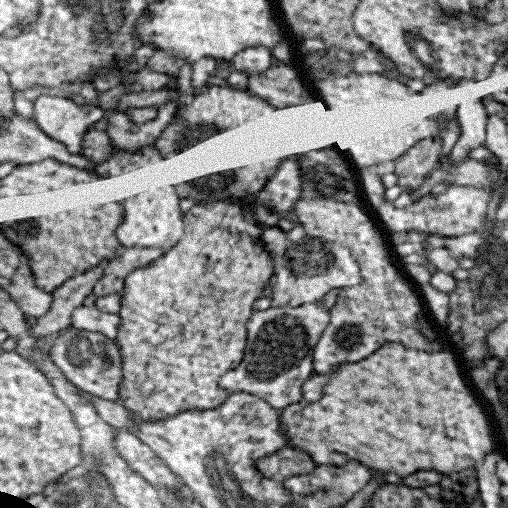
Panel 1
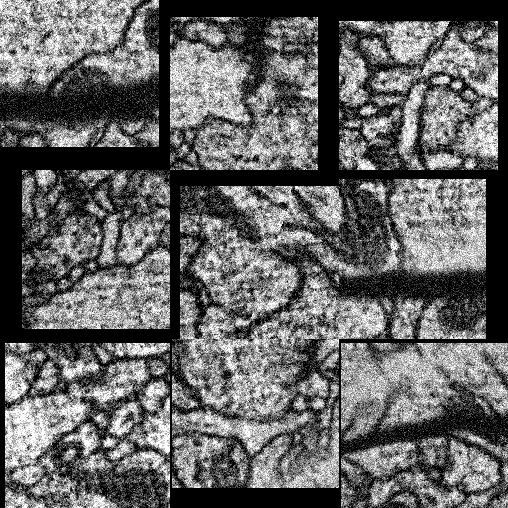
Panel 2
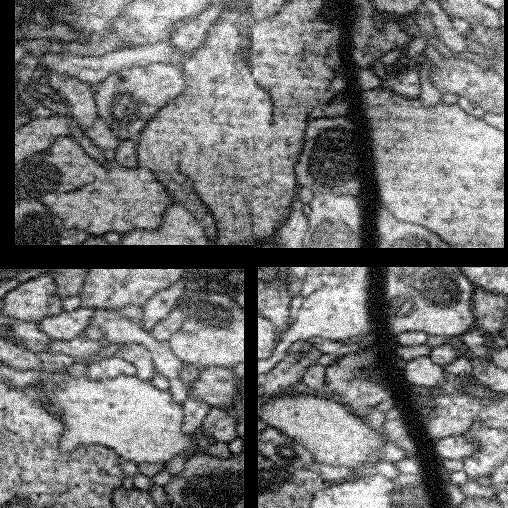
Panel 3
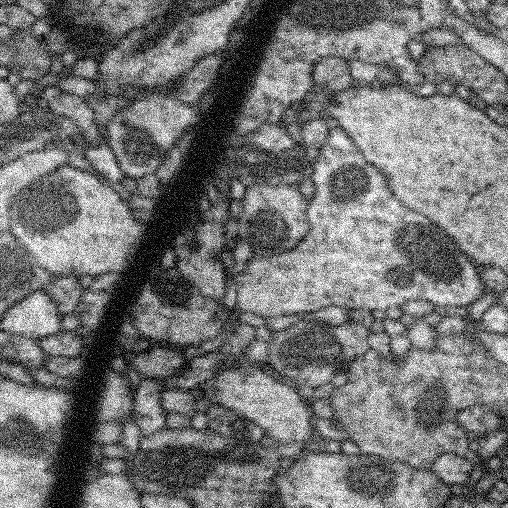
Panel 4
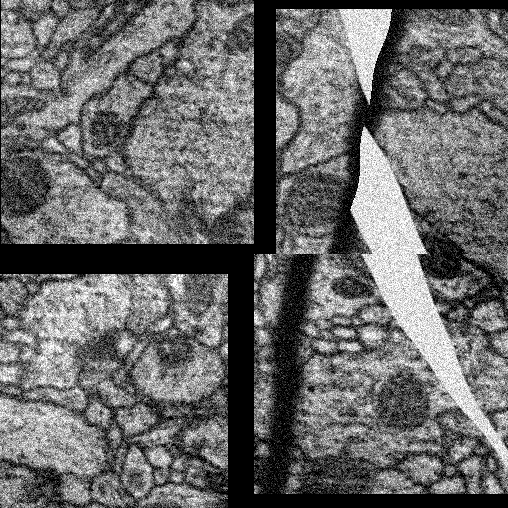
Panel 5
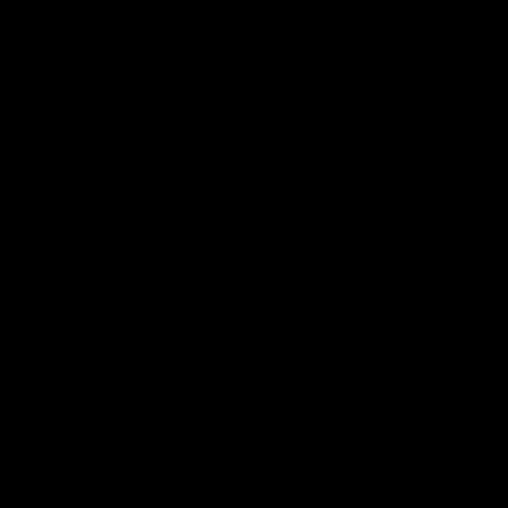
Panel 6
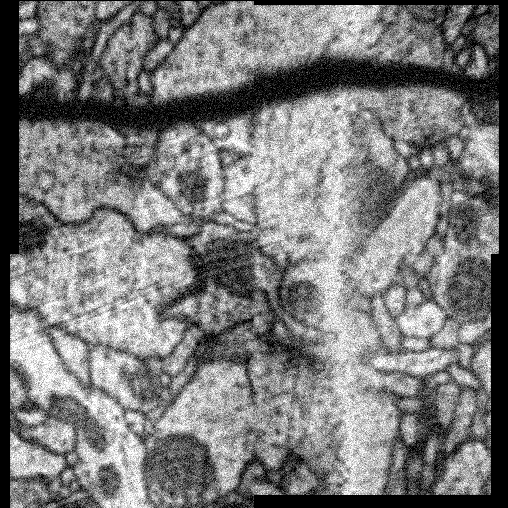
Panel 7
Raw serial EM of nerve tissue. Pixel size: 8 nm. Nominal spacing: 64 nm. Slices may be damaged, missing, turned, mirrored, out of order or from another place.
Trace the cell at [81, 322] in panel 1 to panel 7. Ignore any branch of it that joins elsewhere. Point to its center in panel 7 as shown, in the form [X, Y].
[137, 420]

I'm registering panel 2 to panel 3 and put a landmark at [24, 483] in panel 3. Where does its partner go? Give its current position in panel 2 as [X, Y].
[293, 163]

